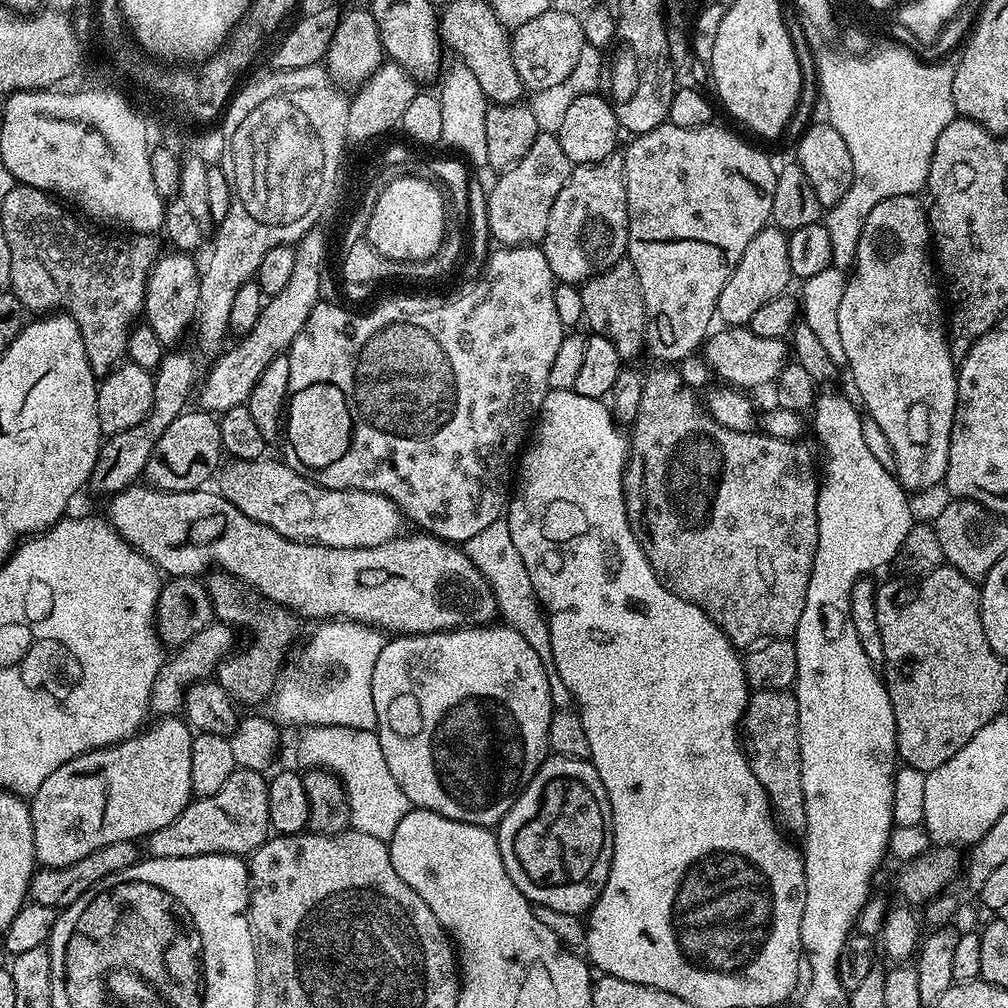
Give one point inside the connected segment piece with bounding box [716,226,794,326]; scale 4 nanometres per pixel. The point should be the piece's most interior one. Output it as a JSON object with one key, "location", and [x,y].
{"location":[763,273]}

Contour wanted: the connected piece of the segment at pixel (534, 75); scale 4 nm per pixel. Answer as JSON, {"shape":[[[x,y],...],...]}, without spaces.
{"shape":[[[549,10],[519,25],[511,33],[515,69],[525,89],[536,93],[569,78],[585,44],[581,17]]]}

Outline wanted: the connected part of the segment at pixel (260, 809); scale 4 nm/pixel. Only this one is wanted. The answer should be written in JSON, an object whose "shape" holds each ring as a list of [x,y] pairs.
{"shape":[[[237,767],[230,778],[226,778],[218,794],[189,800],[182,814],[178,814],[170,826],[162,826],[162,830],[147,837],[147,855],[158,858],[190,858],[220,852],[223,856],[243,857],[255,852],[269,836],[270,802],[265,773]]]}

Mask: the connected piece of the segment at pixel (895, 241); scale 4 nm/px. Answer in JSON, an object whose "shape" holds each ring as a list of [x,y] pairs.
{"shape":[[[900,194],[886,198],[870,210],[858,240],[856,263],[838,304],[838,333],[845,351],[846,370],[852,375],[862,408],[864,403],[863,411],[878,422],[893,448],[896,479],[901,488],[912,494],[939,485],[946,474],[952,423],[956,420],[958,371],[946,331],[946,312],[940,309],[942,292],[936,289],[938,276],[930,251],[928,210],[925,201],[920,200],[919,195]]]}

